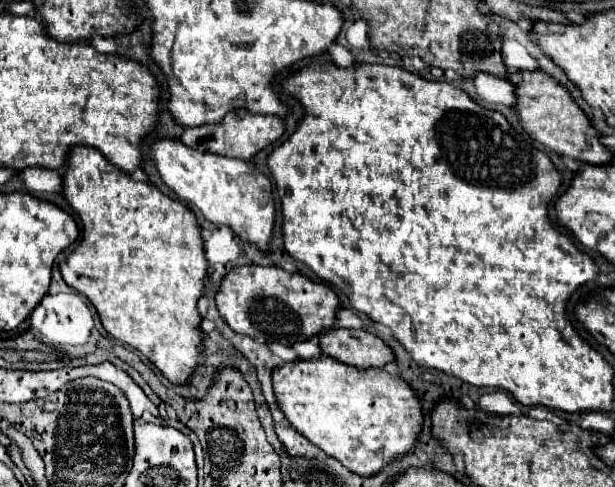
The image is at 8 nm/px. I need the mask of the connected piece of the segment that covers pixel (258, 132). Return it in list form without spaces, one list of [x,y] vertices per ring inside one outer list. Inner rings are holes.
[[[233,110],[217,126],[207,126],[205,124],[205,126],[199,126],[199,128],[185,128],[183,136],[181,136],[181,142],[187,144],[193,150],[199,150],[199,152],[211,152],[211,154],[251,162],[263,148],[267,148],[271,142],[279,140],[283,136],[283,132],[285,132],[285,124],[277,116],[249,114],[247,110]]]

